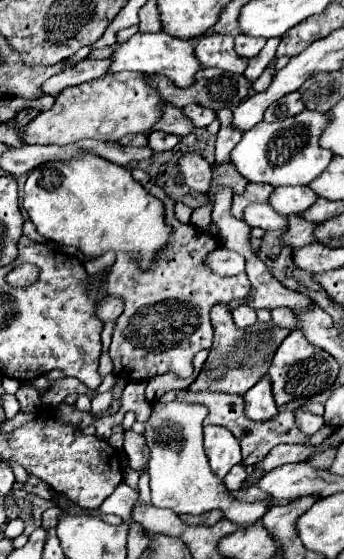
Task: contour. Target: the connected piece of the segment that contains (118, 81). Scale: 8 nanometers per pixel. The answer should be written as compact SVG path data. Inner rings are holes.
M106 73L104 77L66 87L48 111L38 113L22 127L20 139L26 145L68 145L80 139L118 141L126 133L148 133L160 119L162 105L164 101L146 83L142 73Z

